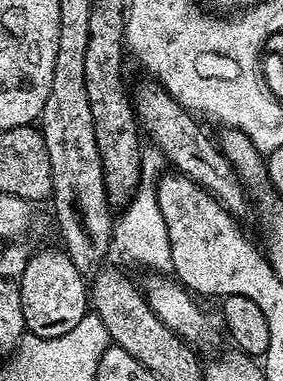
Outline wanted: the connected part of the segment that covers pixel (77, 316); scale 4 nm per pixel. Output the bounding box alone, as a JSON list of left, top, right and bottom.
[17,248,89,338]

